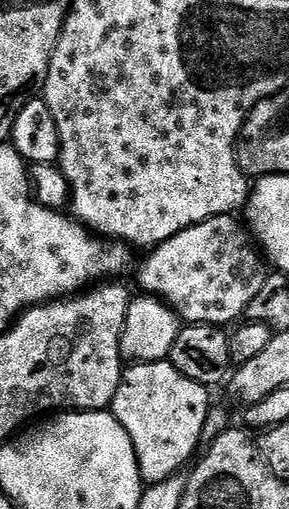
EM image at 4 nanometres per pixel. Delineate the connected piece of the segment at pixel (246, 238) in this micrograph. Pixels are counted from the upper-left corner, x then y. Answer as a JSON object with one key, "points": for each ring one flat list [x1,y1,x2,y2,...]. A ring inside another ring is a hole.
{"points":[[232,215,212,216,158,244,137,272,137,284,141,287,138,289,164,300,186,325,229,326,240,321,248,313,251,302,255,302,255,294,263,290,267,264,248,227,238,220]]}

